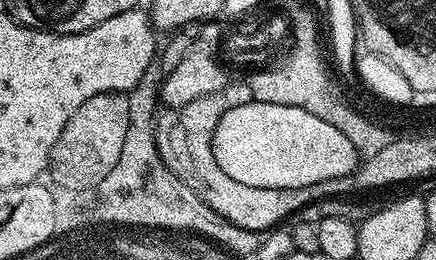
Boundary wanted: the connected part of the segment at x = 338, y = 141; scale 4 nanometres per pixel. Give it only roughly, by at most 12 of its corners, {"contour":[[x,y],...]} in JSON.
{"contour":[[246,106],[212,144],[231,180],[345,174],[353,147],[301,110]]}

